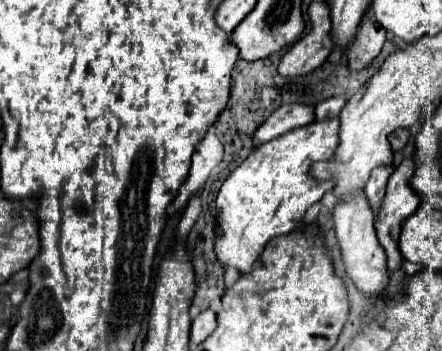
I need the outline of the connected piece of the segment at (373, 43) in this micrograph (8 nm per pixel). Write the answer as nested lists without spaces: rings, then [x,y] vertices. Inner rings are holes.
[[[364,18],[360,24],[356,42],[346,52],[348,68],[350,70],[366,68],[380,54],[384,42],[386,42],[386,30],[382,30],[382,26],[378,26],[378,22]]]

